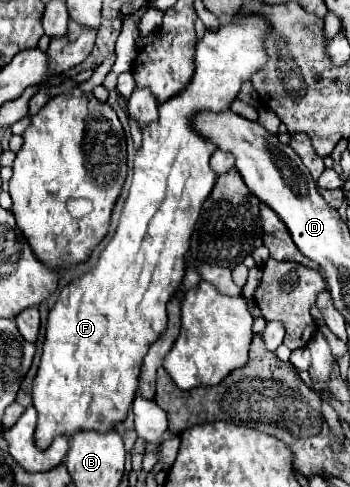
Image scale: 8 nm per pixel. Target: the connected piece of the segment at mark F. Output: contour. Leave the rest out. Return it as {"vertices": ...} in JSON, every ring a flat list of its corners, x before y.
{"vertices":[[232,18,216,32,206,32,206,36,196,42,196,72,192,82,182,94,160,104,160,120,144,128,142,150,136,152,134,160,130,196,124,204,114,238,102,250,96,268,80,280,64,286,50,310,42,360,32,382,32,400,38,410,34,432,36,448,46,450,56,436,72,436,80,430,106,432,126,418,132,400,136,398,142,360,152,342,166,330,166,304,182,282,186,252,190,248,190,236,200,206,216,182,216,174,208,164,216,146,192,130,192,116,200,110,222,112,230,108,242,82,250,80,250,76,266,64,264,34,268,34,268,24,262,18]]}

